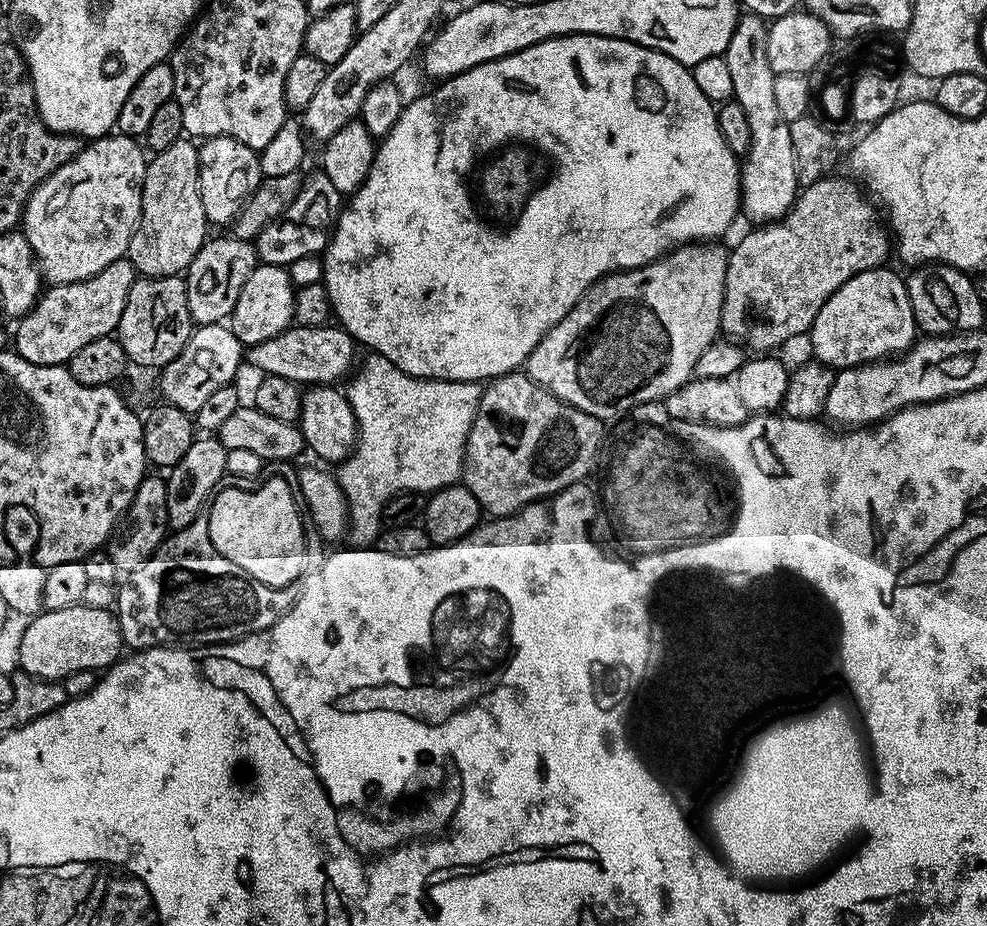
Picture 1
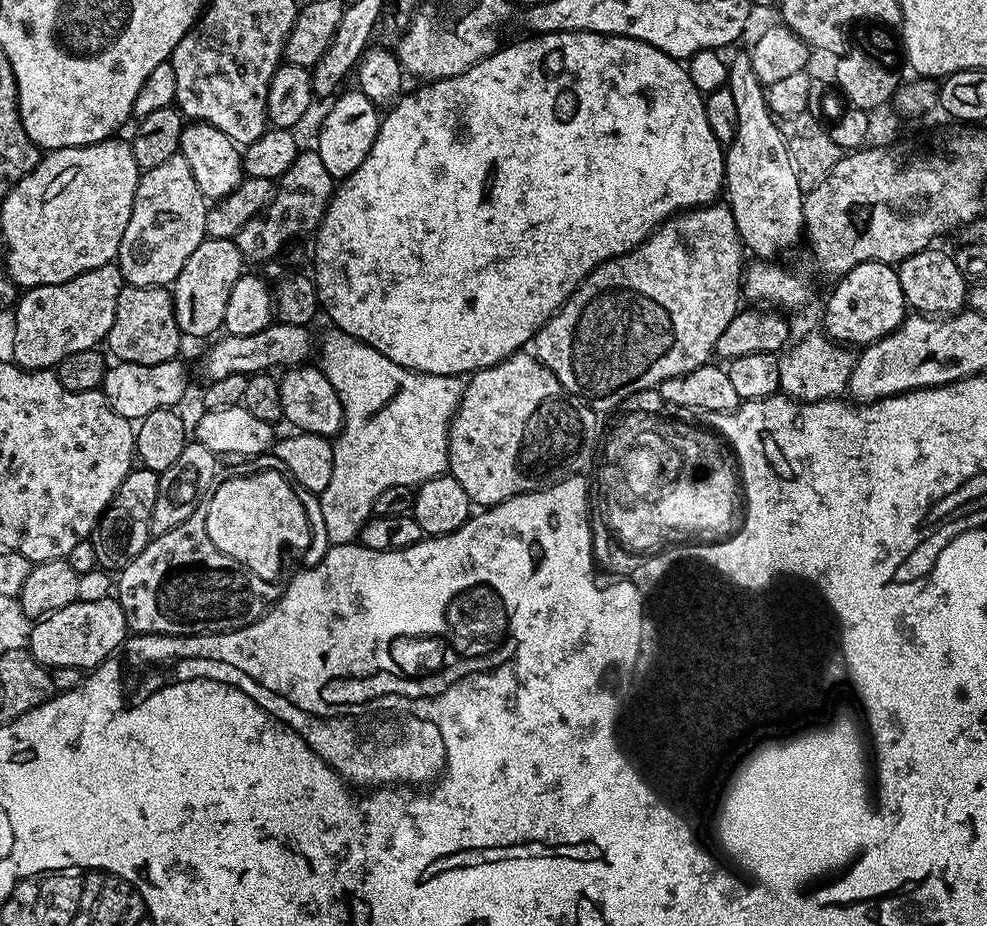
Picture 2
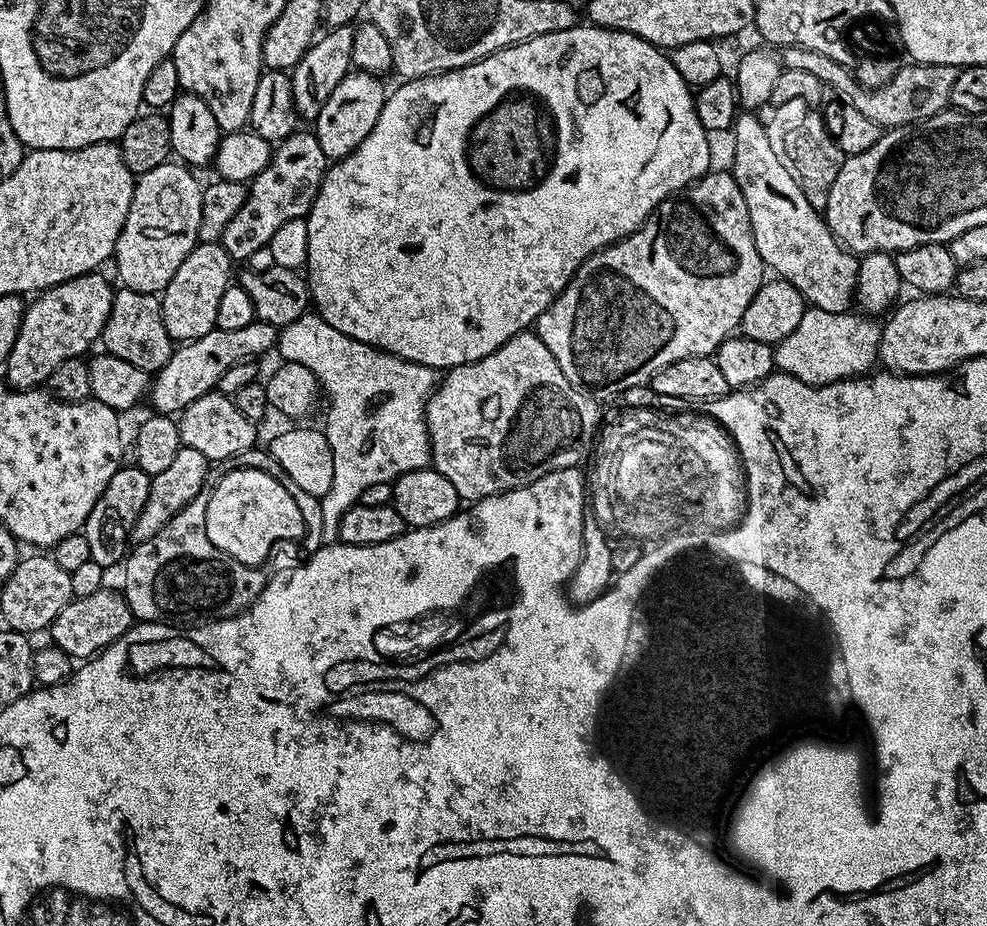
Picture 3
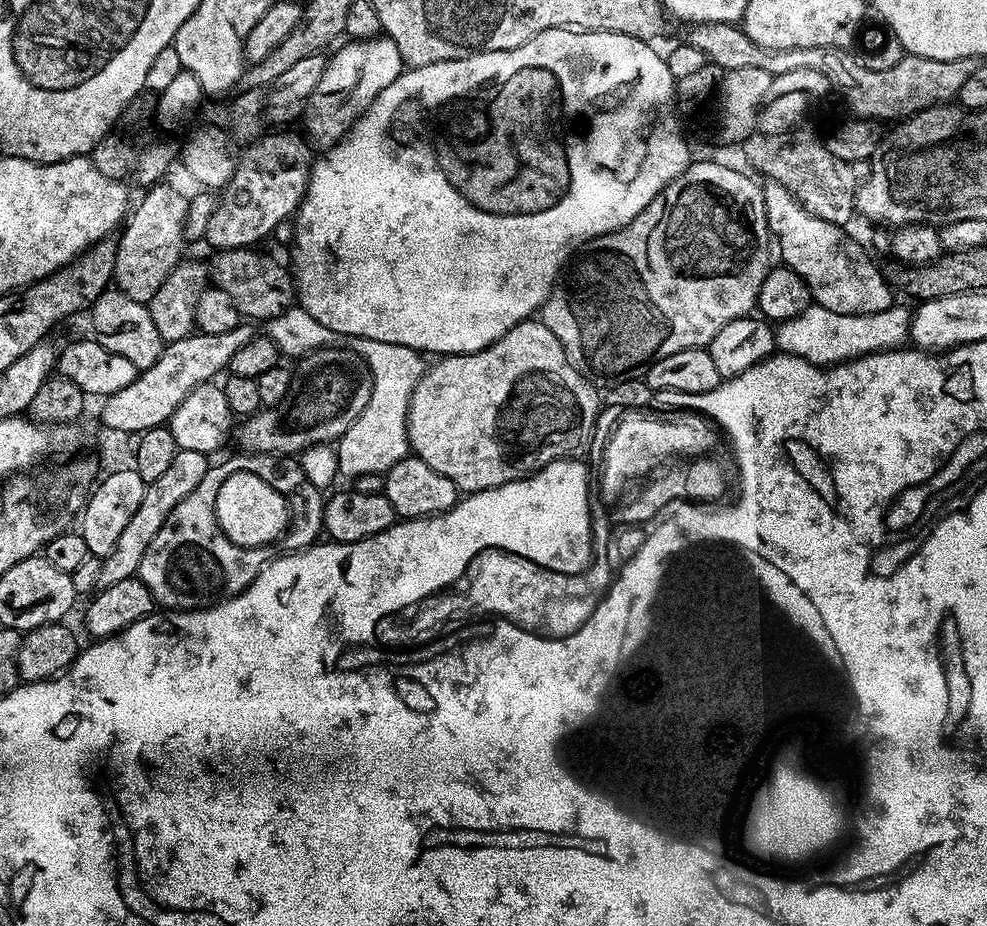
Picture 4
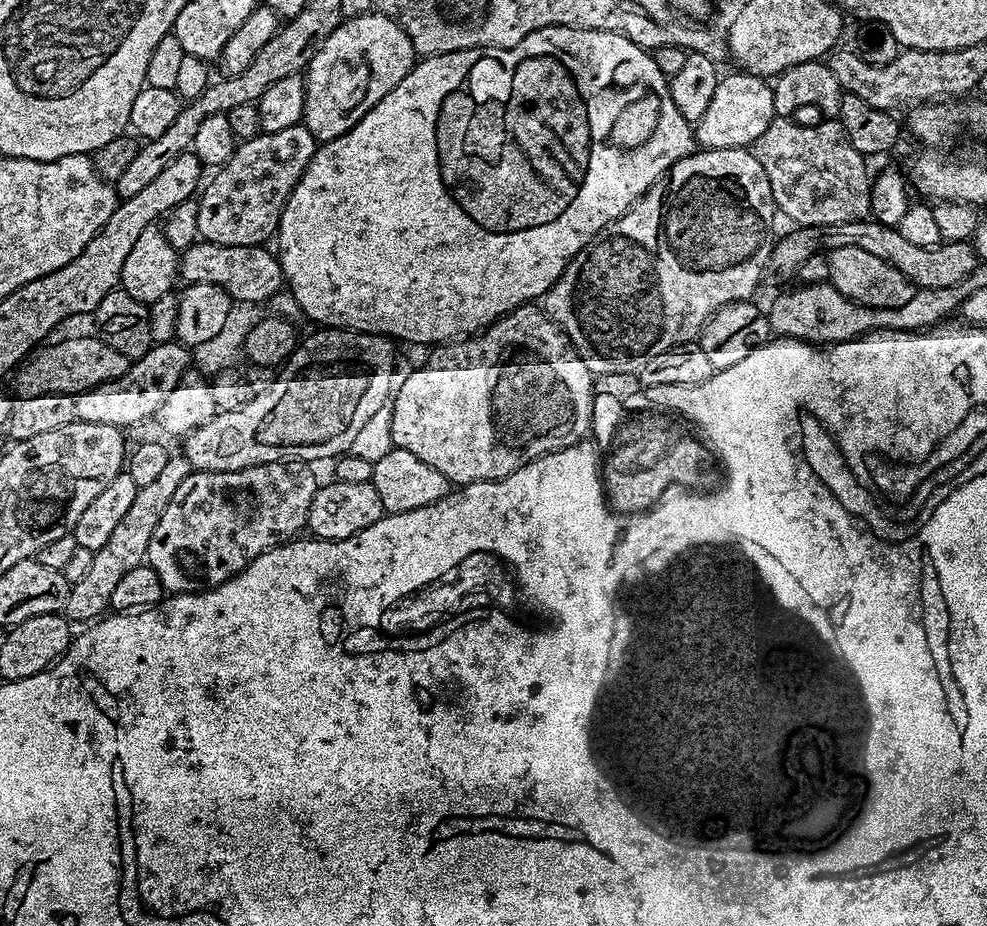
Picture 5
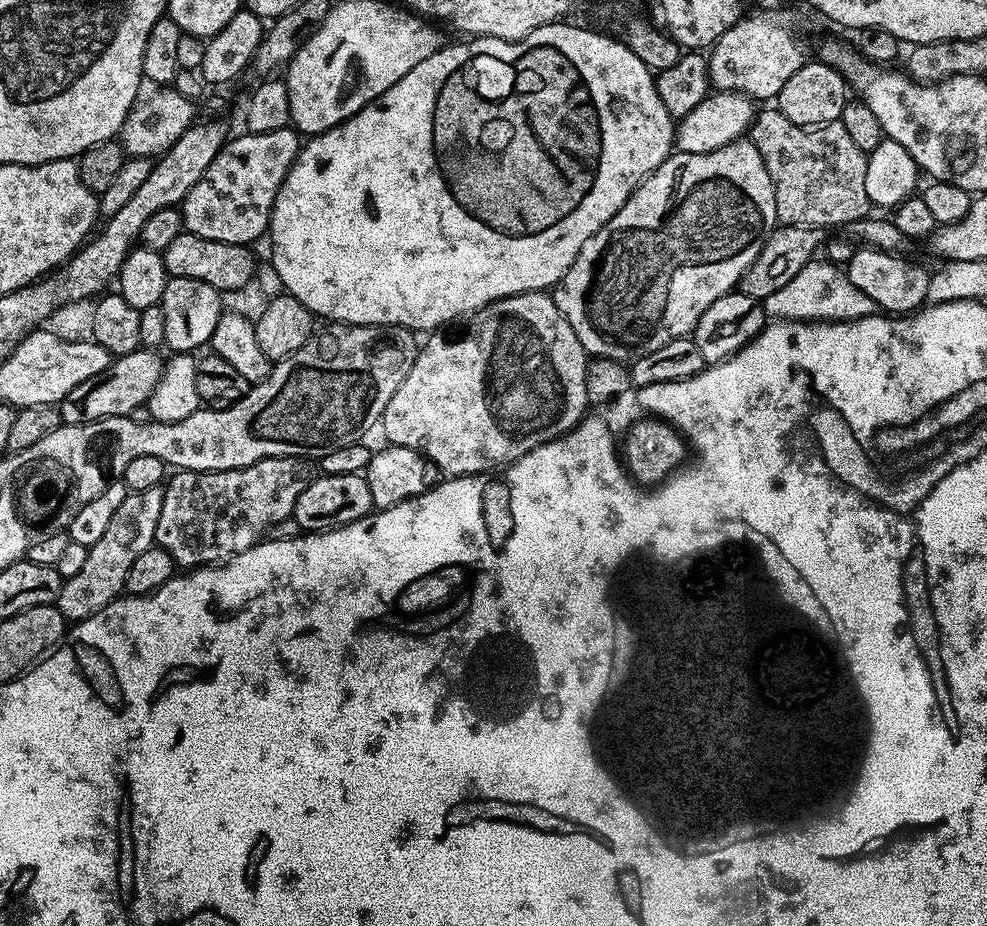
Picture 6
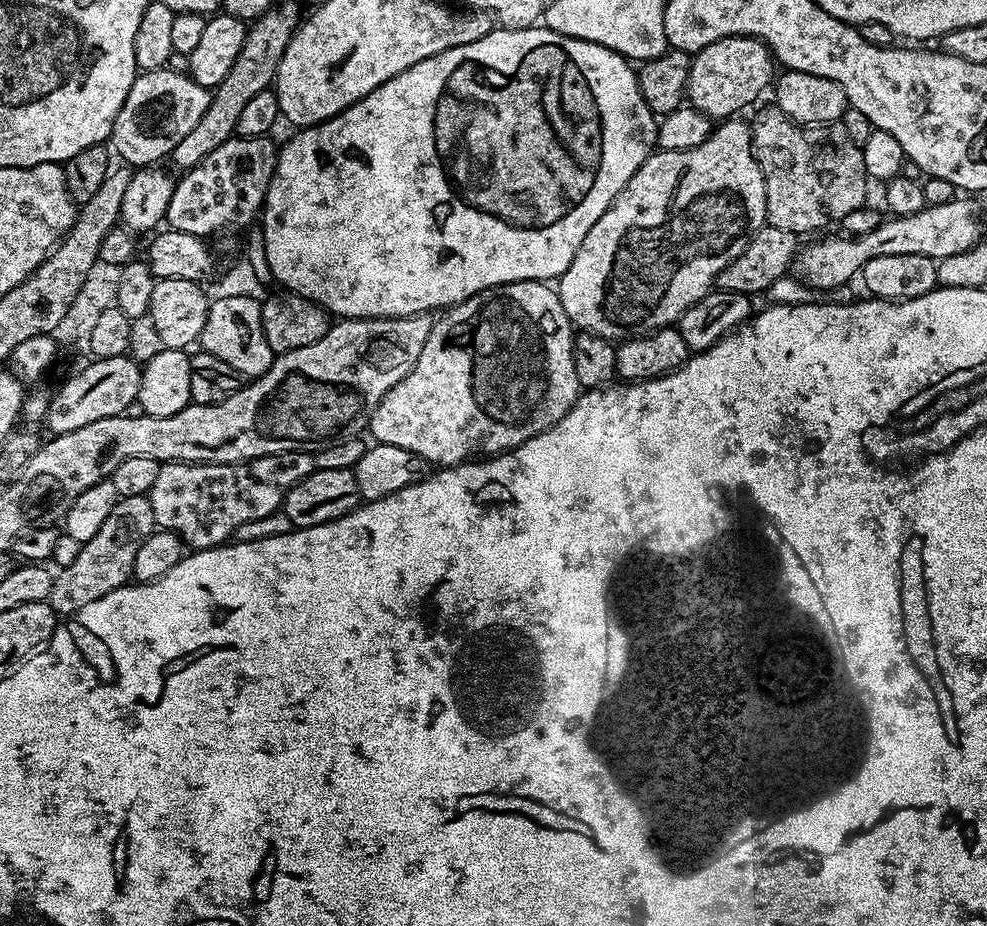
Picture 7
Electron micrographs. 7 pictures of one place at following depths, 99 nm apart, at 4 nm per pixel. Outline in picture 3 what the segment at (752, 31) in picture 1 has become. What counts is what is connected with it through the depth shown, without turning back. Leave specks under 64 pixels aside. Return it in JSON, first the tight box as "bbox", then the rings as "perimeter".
{"bbox":[730,110,860,312],"perimeter":[[[744,110],[734,121],[736,165],[730,168],[746,198],[750,226],[765,269],[792,283],[811,307],[827,312],[846,312],[853,307],[860,274],[859,259],[849,252],[828,228],[823,215],[806,202],[806,194],[780,161],[777,145],[772,144],[759,115]]]}

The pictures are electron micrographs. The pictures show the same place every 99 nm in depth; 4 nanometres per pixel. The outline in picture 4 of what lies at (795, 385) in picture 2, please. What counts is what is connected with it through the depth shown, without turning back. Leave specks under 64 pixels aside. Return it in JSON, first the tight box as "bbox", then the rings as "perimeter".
{"bbox":[775,306,912,366],"perimeter":[[[809,306],[790,320],[775,325],[776,348],[781,353],[797,356],[811,364],[831,366],[845,360],[856,360],[872,352],[883,352],[903,345],[909,337],[908,325],[912,323],[909,309],[893,306],[878,314],[836,314],[819,306]]]}

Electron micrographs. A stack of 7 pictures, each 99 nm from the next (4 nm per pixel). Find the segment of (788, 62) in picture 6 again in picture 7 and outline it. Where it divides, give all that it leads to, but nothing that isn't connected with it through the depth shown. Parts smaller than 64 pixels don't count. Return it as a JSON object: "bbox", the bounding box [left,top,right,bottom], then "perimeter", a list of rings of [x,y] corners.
{"bbox":[687,36,774,122],"perimeter":[[[753,36],[722,38],[692,56],[687,103],[716,122],[735,117],[743,113],[740,111],[747,104],[754,103],[767,88],[769,91],[774,80],[772,68],[774,69],[772,53],[761,40],[756,40]]]}

